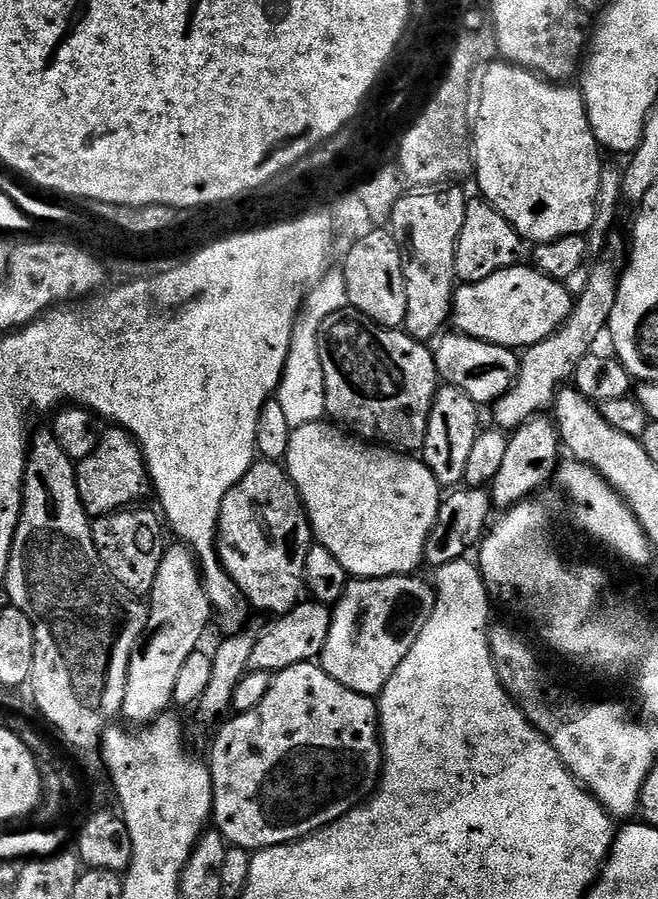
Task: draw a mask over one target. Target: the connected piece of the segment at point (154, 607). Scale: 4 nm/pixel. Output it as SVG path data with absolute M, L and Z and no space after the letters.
M172 542L164 549L164 557L162 558L162 566L158 566L158 578L154 578L154 586L150 593L150 603L148 604L148 627L146 635L141 639L136 652L132 656L130 662L130 674L126 674L126 698L122 702L122 710L120 716L123 719L128 719L127 723L132 726L147 726L156 720L159 716L165 715L169 711L168 707L173 707L174 701L172 695L174 694L174 686L178 682L178 673L182 670L182 666L186 663L186 658L190 658L190 654L194 654L201 647L200 639L204 636L204 631L208 628L208 623L214 620L214 613L212 611L212 603L210 598L206 598L206 590L200 586L200 566L194 562L191 548L185 548L179 542Z

